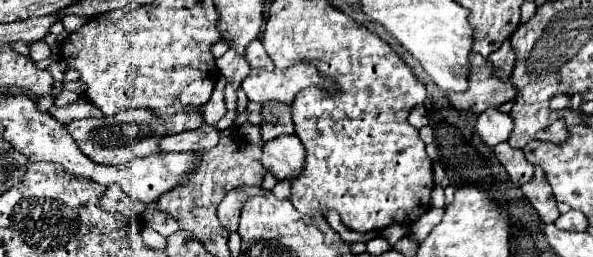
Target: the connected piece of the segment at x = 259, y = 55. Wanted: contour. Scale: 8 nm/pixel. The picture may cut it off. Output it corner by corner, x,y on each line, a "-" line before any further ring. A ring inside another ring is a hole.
260,39
252,41
252,43
246,47
246,61
250,63
252,69
256,69
256,67
268,69
268,71
274,69
274,63
270,61
270,57
268,57
268,53
266,53
266,49
264,49
264,45
262,45

